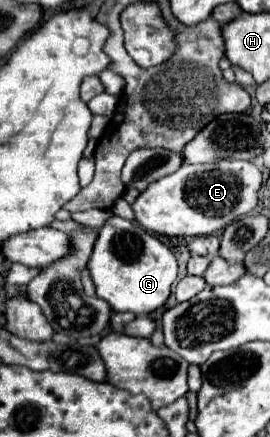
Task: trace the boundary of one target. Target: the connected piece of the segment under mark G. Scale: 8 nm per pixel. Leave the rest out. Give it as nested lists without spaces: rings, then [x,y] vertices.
[[[113,216],[99,230],[99,238],[93,246],[87,270],[91,274],[97,296],[107,300],[115,312],[149,314],[167,302],[177,278],[177,260],[161,240],[147,234],[145,228],[135,220],[131,222]]]

